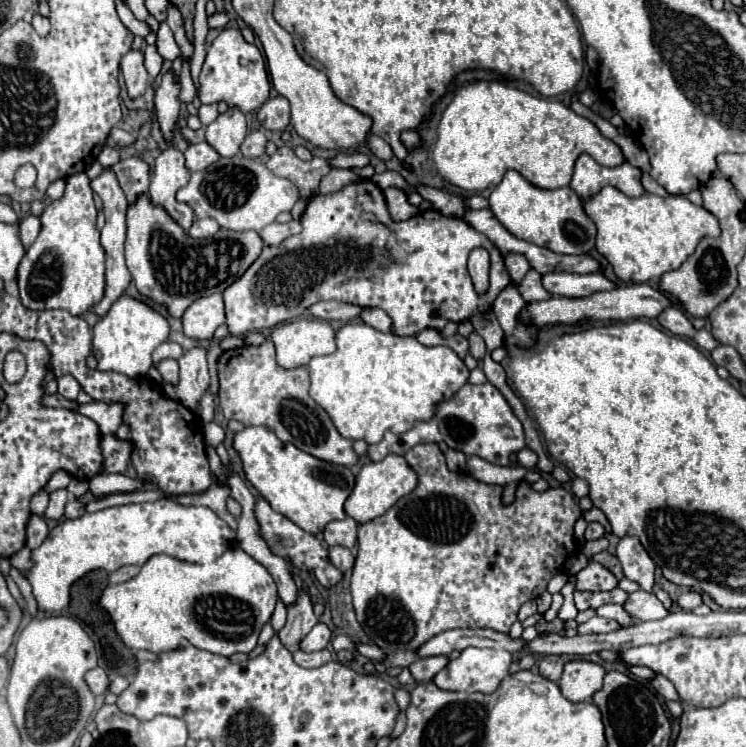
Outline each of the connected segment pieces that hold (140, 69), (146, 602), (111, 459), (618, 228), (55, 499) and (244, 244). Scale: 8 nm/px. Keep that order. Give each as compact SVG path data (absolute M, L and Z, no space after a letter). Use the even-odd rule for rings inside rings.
M130 49L122 61L120 61L120 69L128 87L128 95L130 97L140 97L146 89L146 85L150 83L148 71L144 69L144 59L142 59L142 51L140 49Z
M240 547L228 549L212 565L196 565L178 561L170 555L154 555L144 563L134 579L118 585L108 585L100 597L100 605L112 617L116 633L132 651L146 649L152 653L166 653L190 643L192 647L222 657L230 657L232 653L250 653L256 647L260 627L270 621L276 601L278 593L274 579L258 561L246 555Z
M106 435L100 441L102 455L104 455L104 465L102 473L124 473L130 461L132 453L132 443L130 441L116 441L114 435Z
M604 187L598 195L584 203L586 215L596 223L596 249L614 267L614 273L624 283L646 283L652 277L662 277L666 271L680 267L704 237L718 237L720 227L712 213L690 203L684 195L676 197L626 197L616 187Z
M58 489L58 491L50 493L50 503L48 503L48 509L46 509L44 517L48 517L48 519L62 519L64 505L66 505L66 495L68 495L66 489Z
M148 193L138 195L138 199L128 205L126 225L128 225L128 231L126 231L126 265L132 273L132 279L134 279L138 291L142 295L158 301L160 305L166 305L166 309L170 311L172 317L182 317L186 307L200 297L206 297L212 293L222 293L228 285L232 285L256 261L256 257L262 251L262 239L256 231L236 233L236 231L220 229L210 239L184 239L186 231L182 227L178 227L178 223L174 223L174 219L170 219L170 215L166 215L164 207L154 205L150 201Z

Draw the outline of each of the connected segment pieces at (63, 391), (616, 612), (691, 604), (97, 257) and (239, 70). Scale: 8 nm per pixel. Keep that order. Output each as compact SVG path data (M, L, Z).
M62 375L58 379L58 393L70 401L76 401L78 393L80 393L80 385L72 375Z
M604 605L604 607L600 607L600 617L616 619L622 627L630 627L632 625L630 615L622 609L622 605Z
M686 591L686 593L682 593L682 595L678 597L676 603L680 605L680 609L684 609L684 611L692 611L692 609L696 609L696 607L702 603L702 597L700 597L700 593Z
M86 173L70 175L66 179L66 193L62 199L52 201L40 221L42 231L38 239L28 247L20 267L18 267L18 287L20 299L24 307L40 311L40 309L66 309L72 315L82 315L92 305L96 305L104 295L104 249L100 245L100 231L96 229L96 203L94 191L90 187L90 179Z
M224 29L208 47L200 73L200 101L226 101L228 105L236 105L242 113L248 114L270 97L270 79L266 68L260 49L254 43L244 41L240 29Z

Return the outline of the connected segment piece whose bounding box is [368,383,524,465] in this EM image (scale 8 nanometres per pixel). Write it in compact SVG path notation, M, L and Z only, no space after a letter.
M466 383L450 401L438 405L436 415L428 423L416 423L414 429L396 435L386 433L384 439L368 447L368 457L372 461L382 461L390 453L404 455L416 443L440 443L446 441L448 447L464 451L466 455L478 455L494 465L508 465L508 455L524 447L524 429L514 411L508 407L502 393L492 385L472 385Z

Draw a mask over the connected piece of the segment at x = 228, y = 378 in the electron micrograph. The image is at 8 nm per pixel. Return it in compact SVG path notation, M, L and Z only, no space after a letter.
M272 339L260 345L242 345L232 351L224 351L218 359L220 379L220 407L226 419L242 421L244 425L270 427L278 439L296 445L298 449L338 465L352 467L358 455L352 451L352 441L344 439L328 413L310 397L308 371L306 367L284 369L276 363L276 351Z

